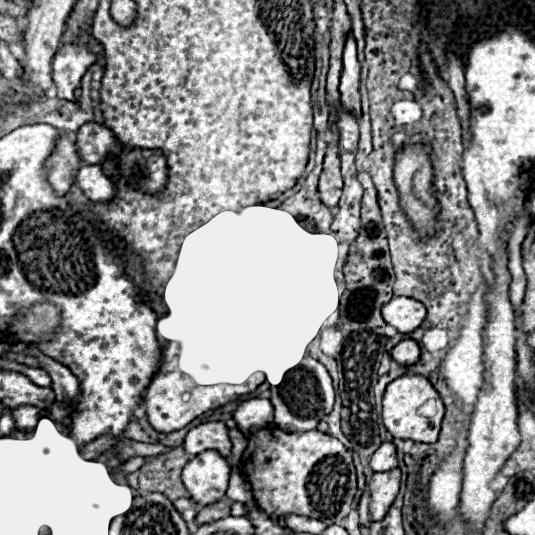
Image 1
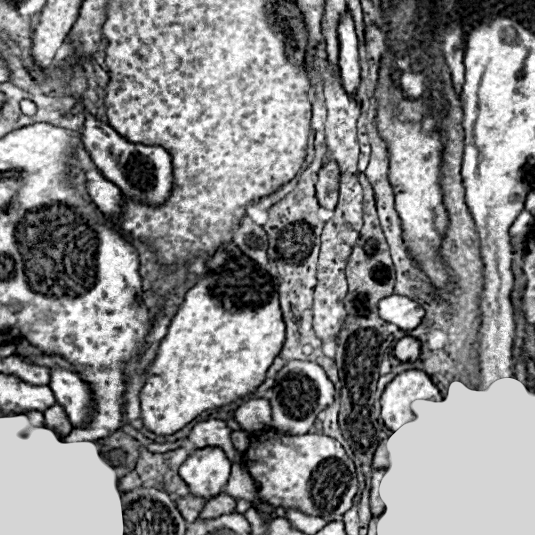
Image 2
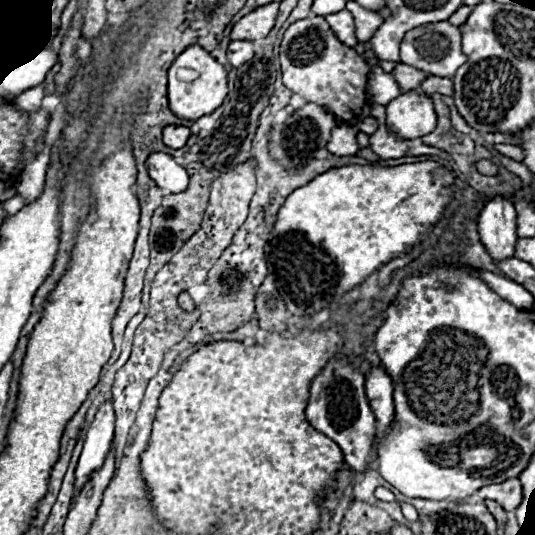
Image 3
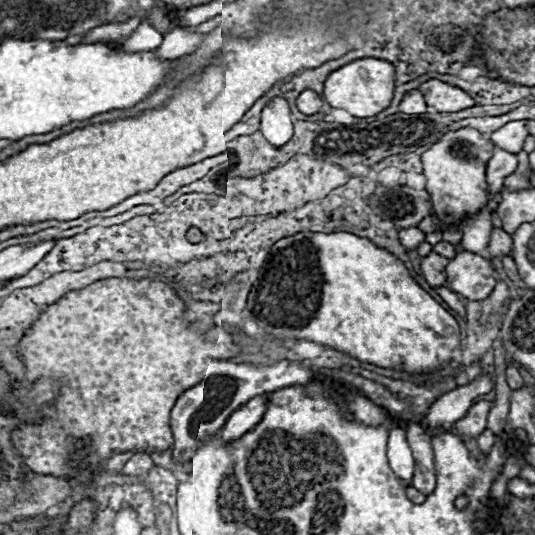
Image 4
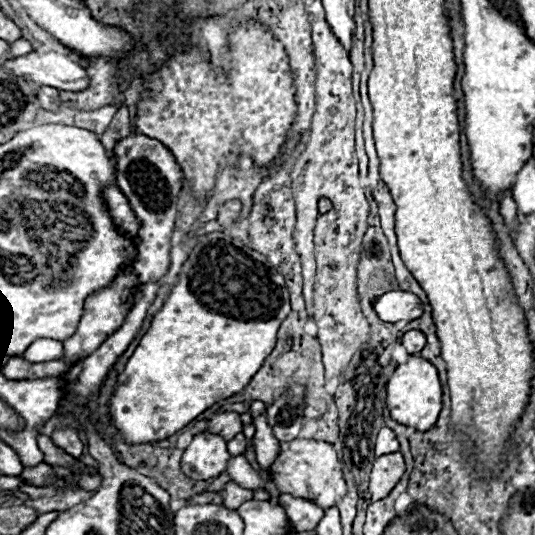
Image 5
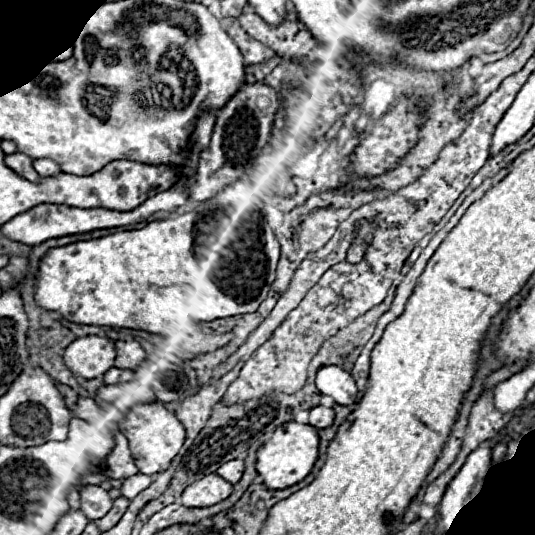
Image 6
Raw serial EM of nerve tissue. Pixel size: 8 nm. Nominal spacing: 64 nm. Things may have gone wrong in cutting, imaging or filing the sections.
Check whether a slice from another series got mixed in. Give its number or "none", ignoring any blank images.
none

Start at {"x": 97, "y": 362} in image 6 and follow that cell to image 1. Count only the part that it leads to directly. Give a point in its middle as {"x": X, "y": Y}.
{"x": 207, "y": 477}

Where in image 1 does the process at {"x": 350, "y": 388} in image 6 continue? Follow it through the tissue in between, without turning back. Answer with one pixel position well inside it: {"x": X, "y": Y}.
{"x": 403, "y": 312}

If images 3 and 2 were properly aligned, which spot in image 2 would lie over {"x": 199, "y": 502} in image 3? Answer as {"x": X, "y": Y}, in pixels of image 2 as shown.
{"x": 227, "y": 27}

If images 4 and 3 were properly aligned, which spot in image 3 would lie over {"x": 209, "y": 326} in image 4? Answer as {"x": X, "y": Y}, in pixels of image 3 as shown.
{"x": 269, "y": 344}

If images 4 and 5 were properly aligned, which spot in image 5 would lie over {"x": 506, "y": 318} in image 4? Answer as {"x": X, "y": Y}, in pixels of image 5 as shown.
{"x": 154, "y": 486}

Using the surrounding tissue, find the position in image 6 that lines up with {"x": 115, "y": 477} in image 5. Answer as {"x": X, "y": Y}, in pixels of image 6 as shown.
{"x": 8, "y": 309}

